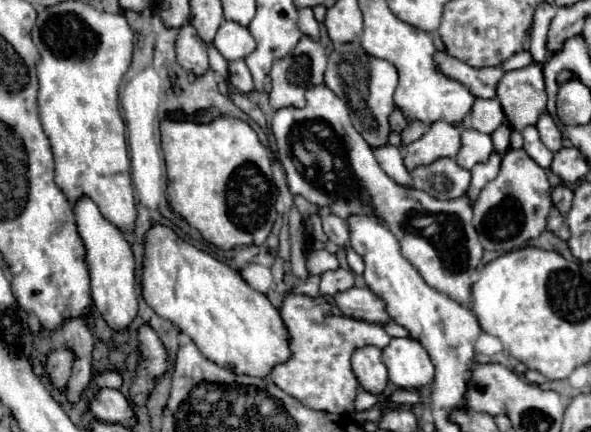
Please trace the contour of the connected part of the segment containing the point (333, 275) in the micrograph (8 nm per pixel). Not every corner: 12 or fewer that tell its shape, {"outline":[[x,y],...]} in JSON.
{"outline":[[345,268],[323,272],[319,292],[333,296],[353,286],[353,272]]}

